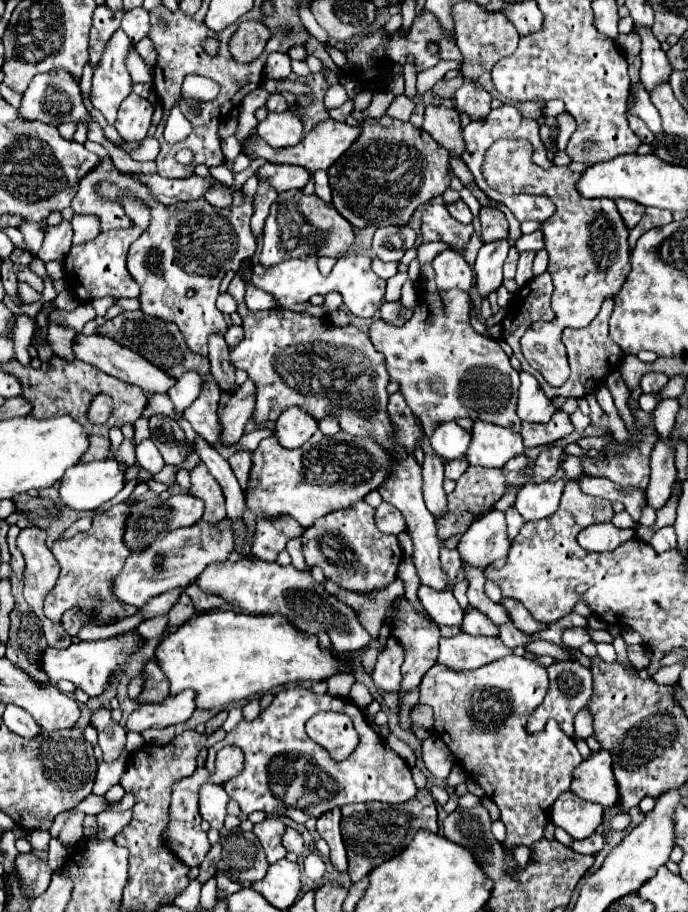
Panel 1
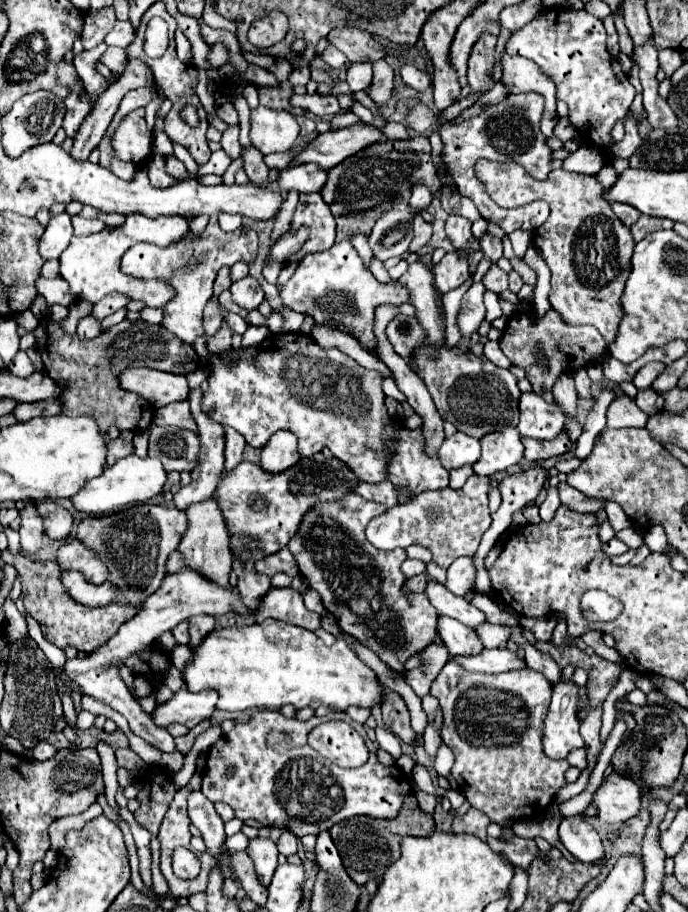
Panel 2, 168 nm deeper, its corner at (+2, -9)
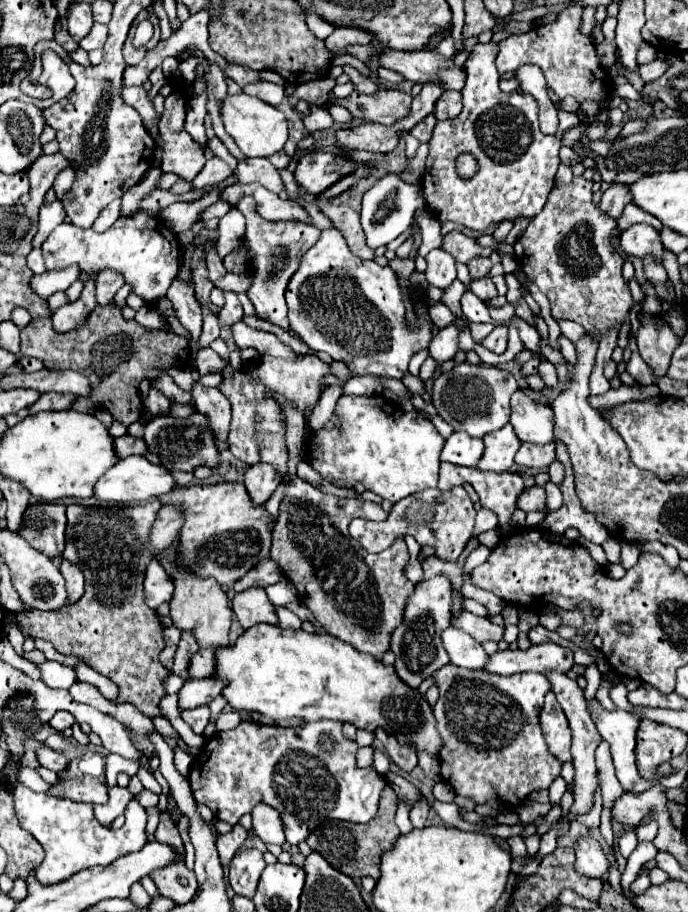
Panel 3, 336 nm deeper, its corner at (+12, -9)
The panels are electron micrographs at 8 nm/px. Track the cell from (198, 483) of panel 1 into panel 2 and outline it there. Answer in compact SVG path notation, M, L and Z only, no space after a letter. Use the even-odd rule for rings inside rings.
M210 496L208 500L198 502L198 504L190 504L186 508L186 516L188 516L188 530L182 536L178 550L182 550L182 554L186 554L186 562L190 562L192 570L208 574L208 578L214 578L214 582L228 586L228 576L230 576L230 566L232 566L232 550L230 550L228 528L222 518L222 512L218 510L216 496Z

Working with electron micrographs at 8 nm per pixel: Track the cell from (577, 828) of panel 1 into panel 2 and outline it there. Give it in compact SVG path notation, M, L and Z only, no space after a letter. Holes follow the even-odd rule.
M586 814L562 818L560 842L580 862L594 862L604 856L604 846L592 824L586 822Z

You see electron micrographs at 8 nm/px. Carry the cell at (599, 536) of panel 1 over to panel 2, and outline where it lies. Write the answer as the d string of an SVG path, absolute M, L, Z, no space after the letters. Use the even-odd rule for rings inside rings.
M612 538L610 542L604 542L604 544L602 544L602 552L604 552L608 558L620 556L620 554L624 554L626 550L628 550L628 546L626 546L622 540L618 540L618 538Z

